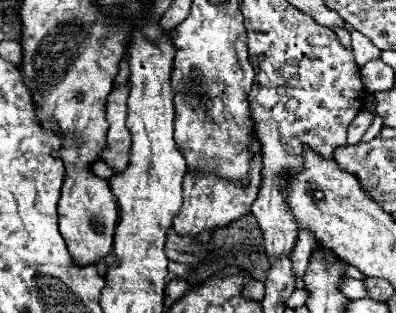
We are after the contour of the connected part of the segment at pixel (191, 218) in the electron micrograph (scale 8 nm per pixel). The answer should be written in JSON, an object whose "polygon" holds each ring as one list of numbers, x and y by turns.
{"polygon":[[253,158,253,168,249,172,249,186,243,188,237,182,227,182,221,180,219,176,195,176,195,172,187,172,183,180,183,206,179,214,173,220,173,228,179,236,199,236,203,232,229,226,231,222,239,220,241,216,251,212,253,200,257,198,259,192,259,182,261,182,261,160]]}

